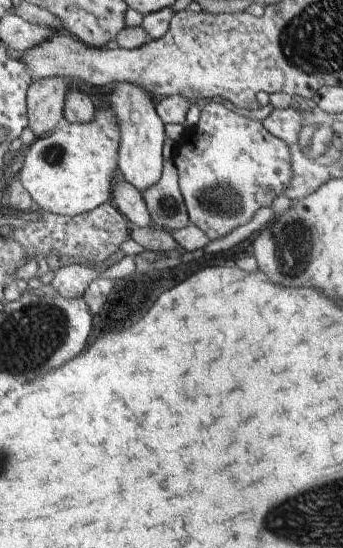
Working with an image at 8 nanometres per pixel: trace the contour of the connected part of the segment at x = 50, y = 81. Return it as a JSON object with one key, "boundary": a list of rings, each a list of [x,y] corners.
{"boundary":[[[51,77],[35,80],[28,89],[28,127],[36,138],[52,134],[63,117],[67,94],[65,79]]]}

